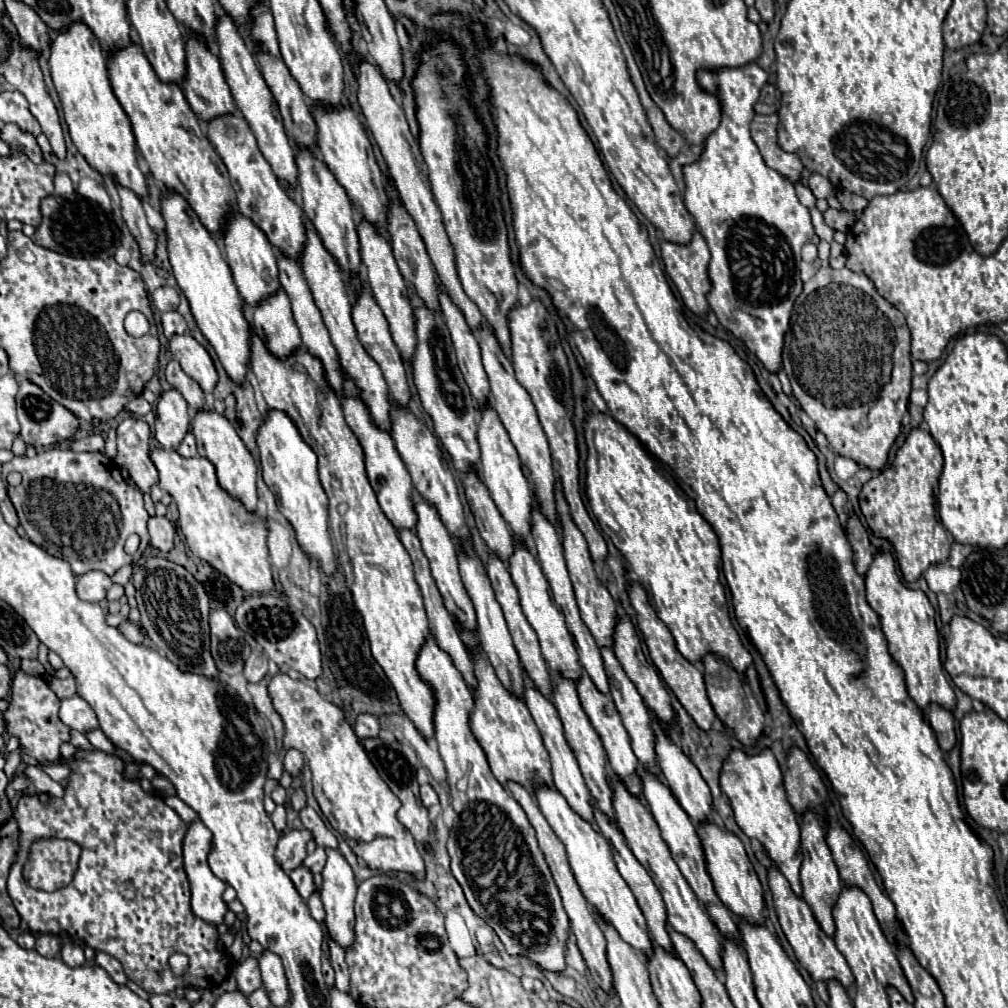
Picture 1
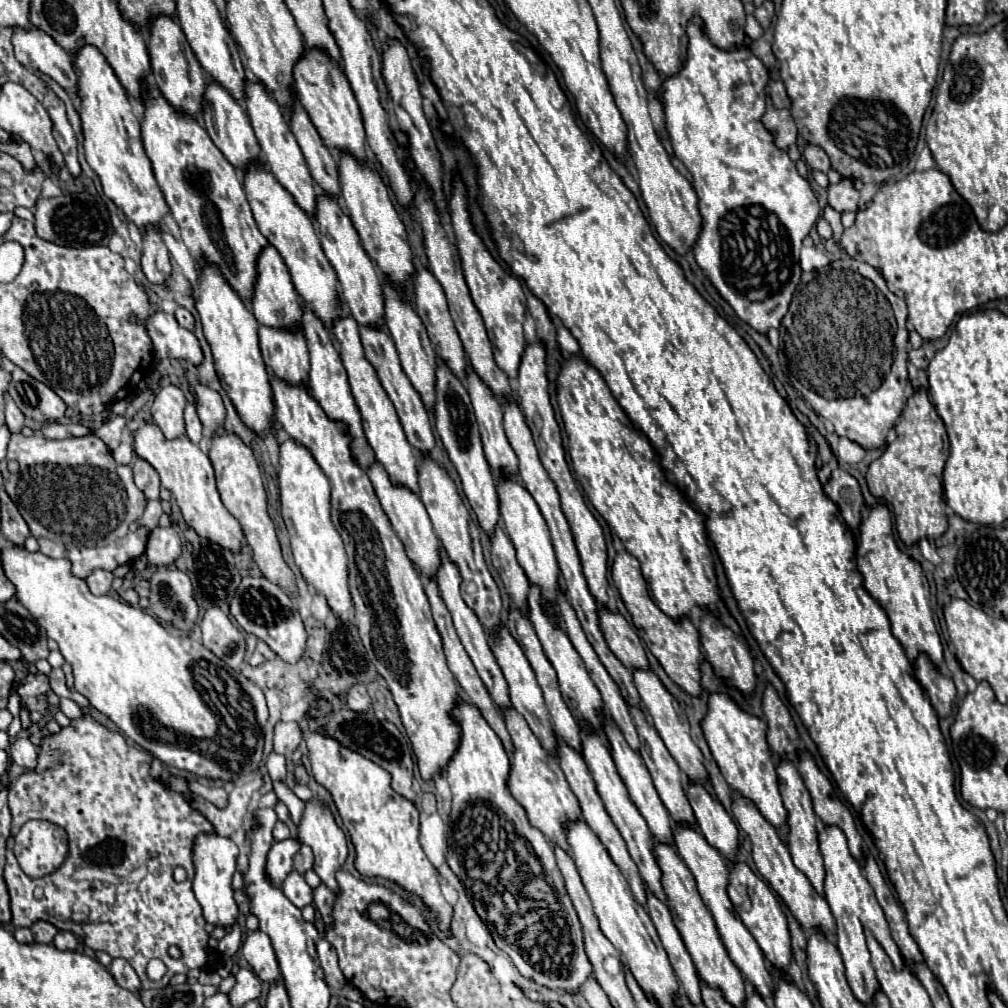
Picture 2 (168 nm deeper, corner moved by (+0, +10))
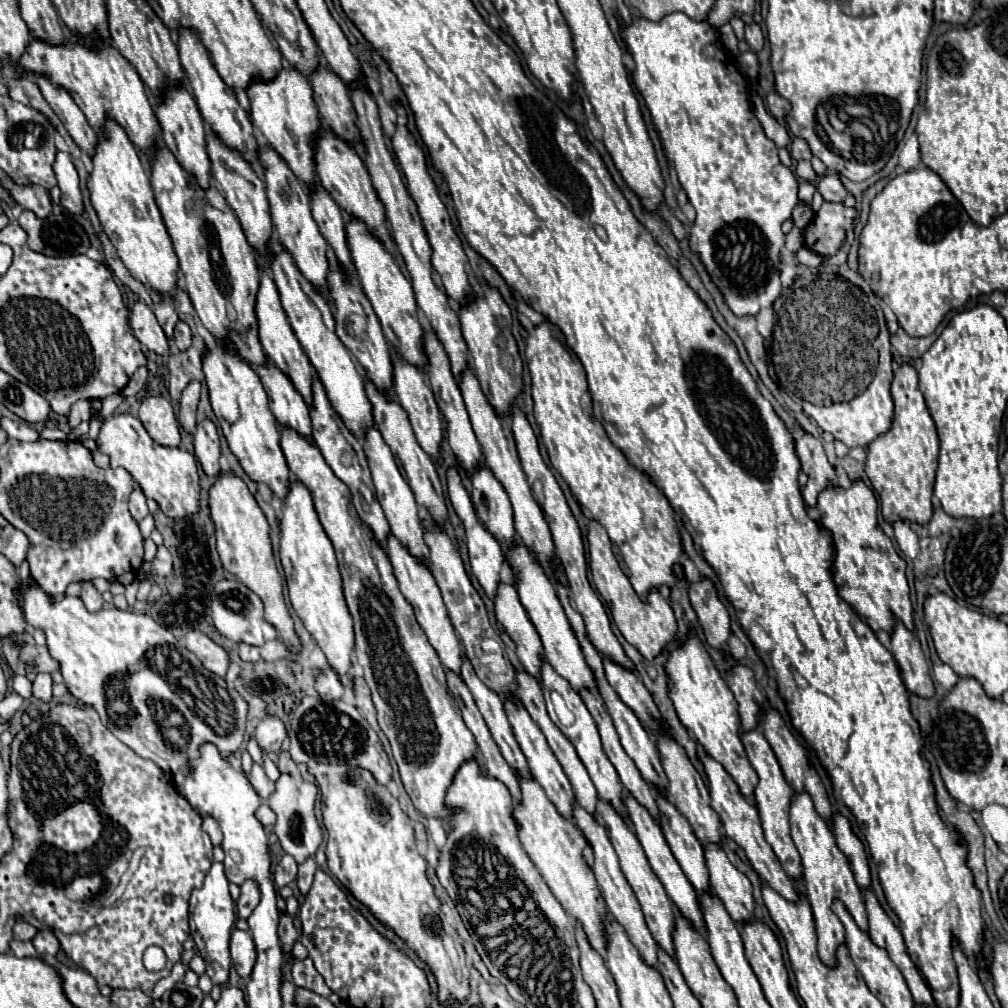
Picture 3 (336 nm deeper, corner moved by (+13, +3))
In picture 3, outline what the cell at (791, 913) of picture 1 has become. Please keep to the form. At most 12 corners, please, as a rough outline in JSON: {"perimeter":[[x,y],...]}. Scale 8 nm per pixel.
{"perimeter":[[701,746],[711,808],[761,880],[797,900],[755,804]]}

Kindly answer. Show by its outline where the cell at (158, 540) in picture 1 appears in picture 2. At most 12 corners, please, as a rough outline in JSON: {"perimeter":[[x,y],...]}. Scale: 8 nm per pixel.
{"perimeter":[[156,527],[146,545],[152,565],[172,565],[182,553],[176,529]]}

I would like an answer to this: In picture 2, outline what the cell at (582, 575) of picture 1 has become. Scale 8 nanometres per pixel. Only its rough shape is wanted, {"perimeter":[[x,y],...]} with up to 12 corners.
{"perimeter":[[602,605],[598,623],[624,667],[648,669],[640,637]]}

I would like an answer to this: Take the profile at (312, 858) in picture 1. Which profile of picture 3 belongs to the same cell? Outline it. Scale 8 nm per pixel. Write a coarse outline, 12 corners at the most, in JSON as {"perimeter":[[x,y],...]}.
{"perimeter":[[283,854],[275,866],[281,888],[297,878],[297,862]]}

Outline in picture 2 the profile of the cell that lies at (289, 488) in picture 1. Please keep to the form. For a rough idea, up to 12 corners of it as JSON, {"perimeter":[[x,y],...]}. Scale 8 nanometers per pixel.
{"perimeter":[[280,443],[278,487],[304,579],[346,621],[346,551],[308,447]]}

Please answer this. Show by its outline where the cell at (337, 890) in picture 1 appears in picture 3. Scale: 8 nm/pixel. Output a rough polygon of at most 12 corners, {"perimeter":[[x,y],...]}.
{"perimeter":[[281,772],[265,804],[275,834],[297,862],[315,856],[319,788]]}

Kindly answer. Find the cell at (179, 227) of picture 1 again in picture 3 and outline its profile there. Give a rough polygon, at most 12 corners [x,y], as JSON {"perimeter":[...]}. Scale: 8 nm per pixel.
{"perimeter":[[229,342],[207,350],[213,412],[253,482],[291,472],[267,394]]}

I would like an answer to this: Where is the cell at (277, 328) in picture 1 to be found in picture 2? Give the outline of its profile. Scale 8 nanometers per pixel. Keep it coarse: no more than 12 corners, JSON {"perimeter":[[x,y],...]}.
{"perimeter":[[260,325],[264,363],[294,385],[308,381],[302,331]]}

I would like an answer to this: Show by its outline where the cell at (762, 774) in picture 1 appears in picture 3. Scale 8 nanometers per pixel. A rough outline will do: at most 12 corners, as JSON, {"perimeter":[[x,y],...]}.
{"perimeter":[[695,632],[663,664],[681,722],[753,796],[737,704]]}

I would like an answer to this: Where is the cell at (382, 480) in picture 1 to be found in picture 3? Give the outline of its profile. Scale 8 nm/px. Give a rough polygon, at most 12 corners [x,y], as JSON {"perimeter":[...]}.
{"perimeter":[[387,540],[405,600],[441,664],[461,674],[463,652],[429,568]]}

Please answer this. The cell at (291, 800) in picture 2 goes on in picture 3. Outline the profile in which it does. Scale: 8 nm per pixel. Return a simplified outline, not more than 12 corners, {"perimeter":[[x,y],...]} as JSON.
{"perimeter":[[253,762],[249,780],[261,798],[269,798],[275,784],[263,766]]}

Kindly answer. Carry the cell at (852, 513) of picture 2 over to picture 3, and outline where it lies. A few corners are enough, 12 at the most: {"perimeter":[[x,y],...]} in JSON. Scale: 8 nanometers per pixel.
{"perimeter":[[807,432],[795,438],[795,452],[809,482],[805,504],[817,504],[817,492],[833,480],[821,440]]}

